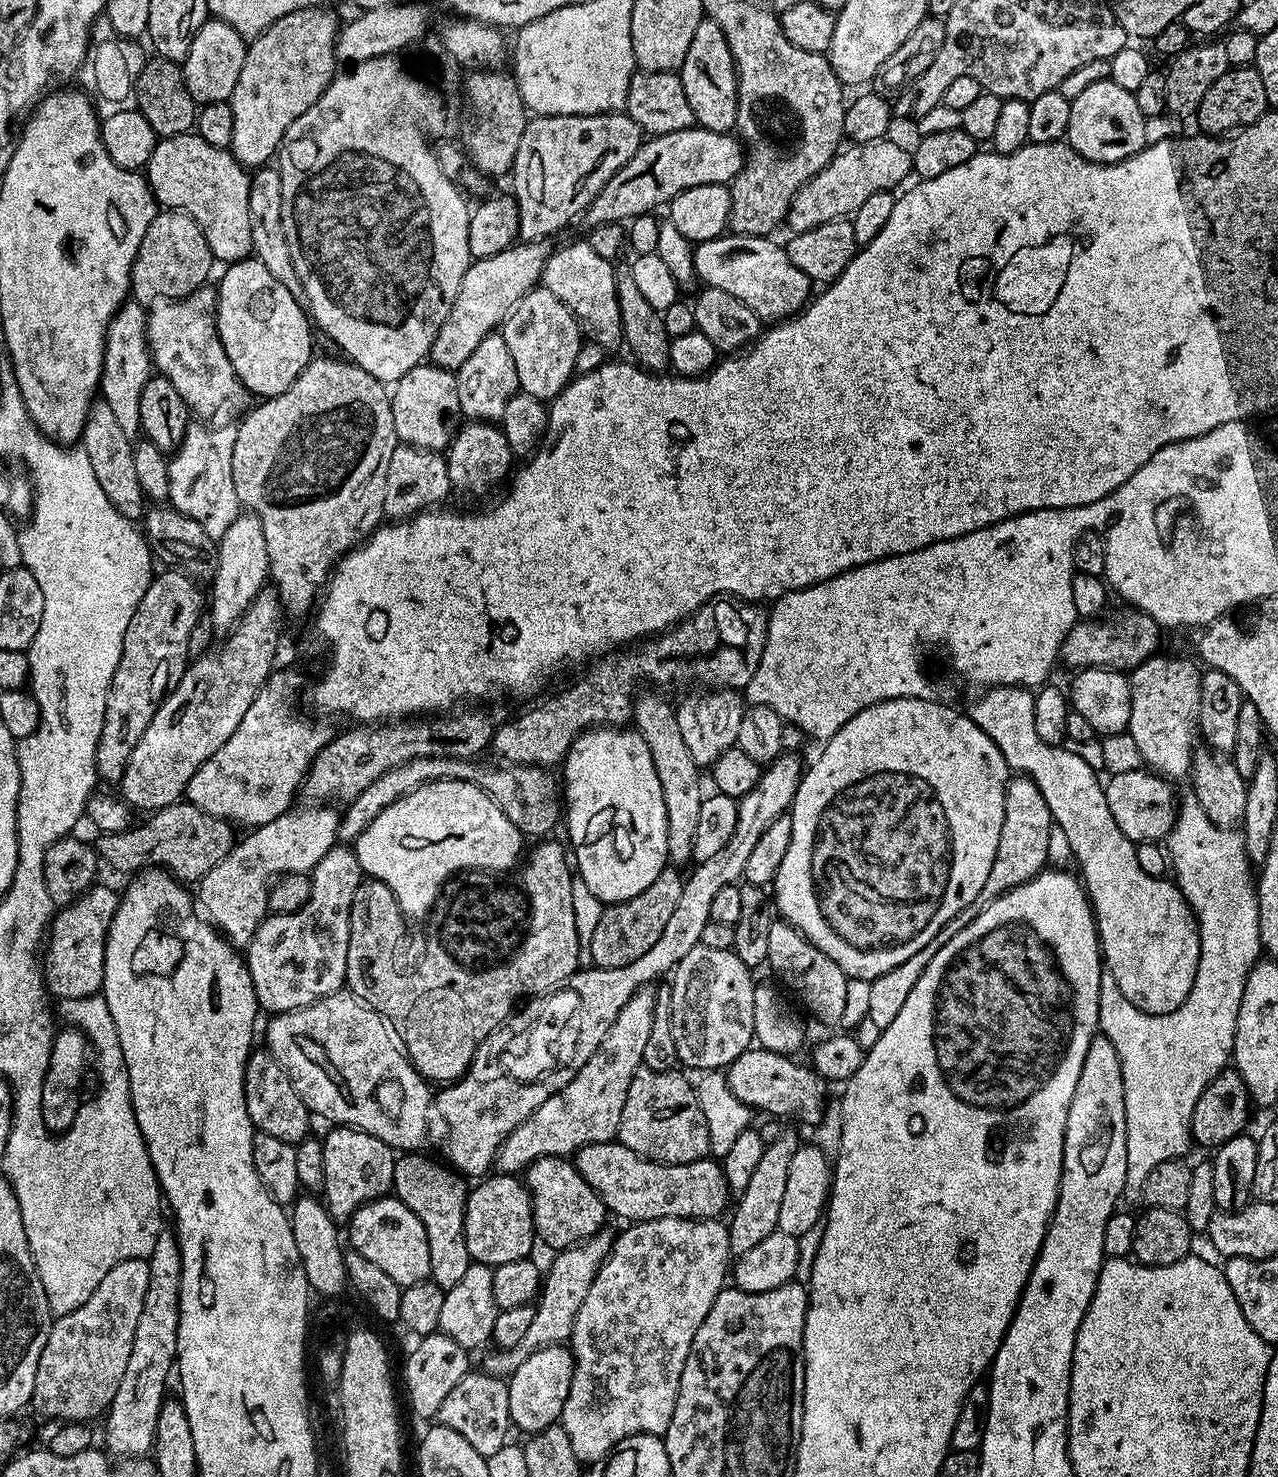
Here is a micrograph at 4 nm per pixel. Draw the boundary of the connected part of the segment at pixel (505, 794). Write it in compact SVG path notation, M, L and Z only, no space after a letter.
M449 756L414 758L402 766L394 766L394 770L386 770L386 774L374 778L374 782L370 782L370 786L366 786L366 790L362 790L358 798L347 801L345 808L348 809L343 809L340 815L338 837L344 842L355 842L362 830L366 830L366 826L370 826L370 822L374 822L374 818L378 818L382 810L386 810L386 806L398 802L418 786L435 780L465 780L478 785L496 803L498 810L502 810L502 814L506 814L506 818L510 818L510 822L518 826L525 837L547 837L551 833L548 831L562 820L562 788L557 777L555 780L548 773L551 771L547 767L534 764L500 767L504 768L479 768L472 760L455 760Z

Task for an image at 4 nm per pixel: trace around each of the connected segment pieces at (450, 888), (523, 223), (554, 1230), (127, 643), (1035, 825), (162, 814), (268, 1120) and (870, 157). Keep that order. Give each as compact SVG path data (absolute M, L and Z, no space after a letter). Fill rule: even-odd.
M552 838L545 839L543 842L537 844L540 845L532 853L530 853L531 851L527 853L527 856L529 855L528 861L526 861L526 856L523 863L519 865L518 871L515 873L515 875L517 874L516 880L504 880L500 882L493 879L495 877L491 871L477 870L468 870L463 874L452 876L444 885L439 899L436 901L436 906L430 913L430 919L427 921L427 923L429 922L428 937L424 940L424 949L421 952L412 945L412 936L408 933L409 921L406 919L404 911L400 909L398 902L392 897L392 891L381 880L365 879L358 886L358 890L354 894L354 902L350 910L350 942L346 950L347 991L354 993L359 1000L364 1001L365 1004L371 1006L373 1010L379 1012L384 1017L393 1035L396 1036L397 1041L402 1045L408 1059L415 1066L416 1071L429 1082L435 1082L435 1080L444 1080L440 1082L455 1082L461 1079L464 1073L467 1072L468 1067L472 1065L472 1059L481 1042L493 1030L505 1023L509 1016L513 1015L514 1009L521 1001L525 998L535 998L543 993L551 992L561 986L567 985L575 977L572 975L575 974L576 967L582 963L578 931L575 930L574 909L571 901L571 882L574 872L570 867L569 853L566 851L563 843L561 843L562 845L555 844Z
M627 111L595 112L589 116L537 116L525 123L522 138L518 142L516 157L510 169L512 176L511 195L516 198L520 215L519 239L524 242L542 242L554 232L566 227L576 215L587 211L592 200L614 178L614 174L634 154L638 154L642 133L638 122L630 118Z
M563 1155L539 1156L533 1164L527 1165L526 1187L532 1195L532 1221L536 1227L539 1243L549 1244L552 1250L571 1248L589 1240L595 1232L605 1227L600 1215L605 1215L606 1209L602 1198L598 1198L595 1190L578 1174L575 1163ZM580 1204L588 1204L584 1212L588 1216L580 1217Z
M164 570L164 573L153 575L152 584L142 594L142 602L138 602L138 610L134 610L134 618L130 618L130 626L126 626L126 638L122 642L122 658L118 658L118 670L114 670L112 685L106 698L106 714L102 734L98 740L96 751L96 774L101 781L120 781L124 776L131 755L135 752L140 739L146 734L146 728L160 709L160 704L178 686L182 674L187 670L190 657L188 643L190 630L198 622L205 611L206 596L200 593L201 585L191 576L175 570Z
M1023 774L1013 775L1004 788L1004 817L1002 834L998 838L998 854L994 854L994 866L990 866L990 875L986 878L986 886L982 886L978 894L977 905L989 904L1004 892L1025 884L1039 872L1045 871L1052 827L1054 821L1050 806L1046 806L1042 790L1038 790L1038 786L1030 777Z
M187 802L162 807L148 817L148 825L132 826L122 832L103 833L94 842L97 855L116 870L129 875L149 867L162 867L181 882L199 882L238 843L233 825Z
M266 1050L253 1051L248 1057L244 1089L246 1090L246 1110L250 1114L252 1127L256 1132L270 1134L270 1138L282 1138L282 1142L293 1146L309 1139L308 1127L311 1126L313 1117L308 1107L302 1102L298 1090L294 1090L286 1070L282 1070L279 1062Z
M890 139L853 143L848 149L845 147L837 151L832 161L811 176L800 187L798 194L794 194L788 207L787 227L792 227L791 231L797 233L814 230L814 226L822 226L831 220L843 220L851 217L858 206L870 198L870 194L895 189L895 184L902 183L912 172L912 153Z

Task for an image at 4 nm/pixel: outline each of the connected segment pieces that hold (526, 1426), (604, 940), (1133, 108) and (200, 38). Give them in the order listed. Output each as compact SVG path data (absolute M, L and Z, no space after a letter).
M552 1344L530 1353L506 1380L510 1394L509 1421L515 1427L517 1424L524 1434L535 1434L557 1423L566 1411L575 1370L576 1360L564 1344Z
M665 866L658 876L641 894L635 895L630 901L620 904L611 904L605 907L592 935L589 959L597 969L624 968L630 962L640 958L650 950L663 930L670 922L674 909L678 906L678 899L684 889L684 878L677 867Z
M1112 80L1094 82L1094 86L1082 90L1070 106L1070 126L1066 142L1082 158L1096 164L1116 164L1130 158L1146 146L1145 116L1138 108L1135 93L1122 90Z
M209 18L194 34L190 42L190 50L182 62L186 90L196 99L197 105L203 106L231 101L234 86L238 86L238 74L242 74L242 62L248 53L248 44L226 22Z

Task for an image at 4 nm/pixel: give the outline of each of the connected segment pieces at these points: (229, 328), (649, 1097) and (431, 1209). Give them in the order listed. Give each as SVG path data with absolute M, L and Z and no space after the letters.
M255 258L238 260L235 264L223 269L224 277L218 283L216 293L216 329L220 335L222 346L238 374L238 378L256 398L267 398L282 394L302 374L302 370L314 358L312 352L313 325L305 305L262 262Z
M641 1067L632 1080L626 1106L622 1106L622 1122L616 1131L619 1143L659 1164L689 1164L711 1153L706 1114L702 1114L693 1081L688 1081L683 1074L680 1070L651 1072Z
M416 1150L396 1157L392 1192L422 1222L426 1230L426 1242L430 1246L430 1279L445 1290L458 1286L458 1281L473 1264L472 1255L466 1250L464 1215L468 1201L469 1185L461 1173L453 1170L447 1163L439 1164L428 1156L419 1156Z

